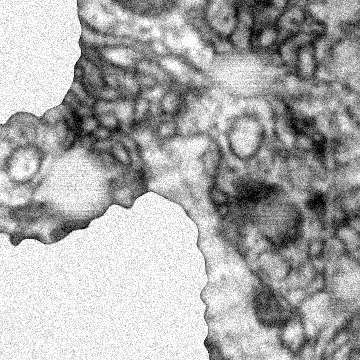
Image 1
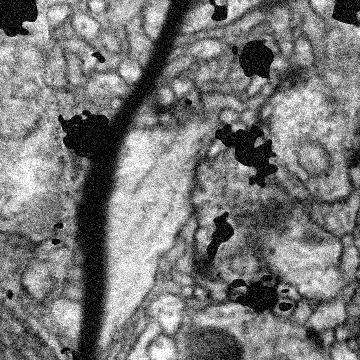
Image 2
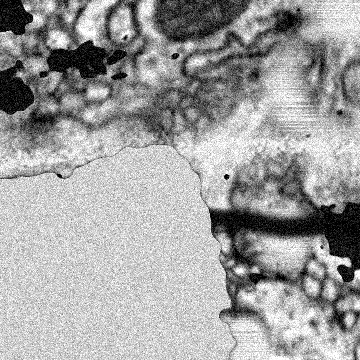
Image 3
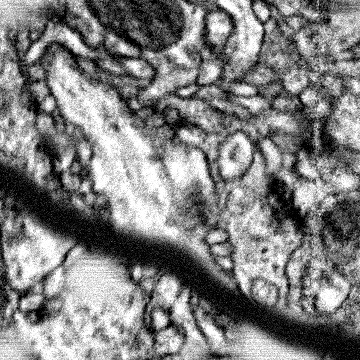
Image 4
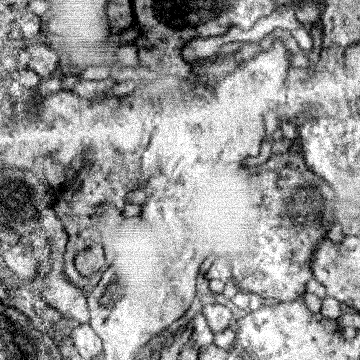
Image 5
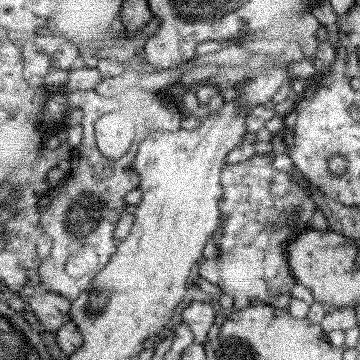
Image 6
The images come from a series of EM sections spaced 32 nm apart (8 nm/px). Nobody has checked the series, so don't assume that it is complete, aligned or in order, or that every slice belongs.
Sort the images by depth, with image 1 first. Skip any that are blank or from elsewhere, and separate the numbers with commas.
1, 2, 6, 3, 5, 4

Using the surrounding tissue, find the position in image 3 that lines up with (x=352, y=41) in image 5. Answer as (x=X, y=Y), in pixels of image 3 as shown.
(x=352, y=62)

